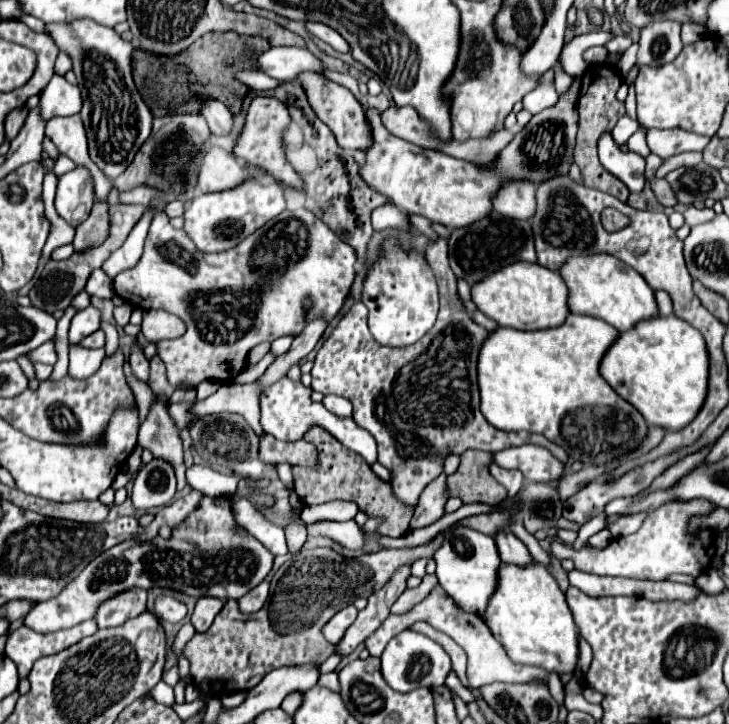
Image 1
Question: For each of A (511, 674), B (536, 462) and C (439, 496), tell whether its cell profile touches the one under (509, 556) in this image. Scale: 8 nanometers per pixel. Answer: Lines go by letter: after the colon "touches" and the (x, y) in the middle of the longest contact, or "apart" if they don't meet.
A: apart
B: apart
C: apart

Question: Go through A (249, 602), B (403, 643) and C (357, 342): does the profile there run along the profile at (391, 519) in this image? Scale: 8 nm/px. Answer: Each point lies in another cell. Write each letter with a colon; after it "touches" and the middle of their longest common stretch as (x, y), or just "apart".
A: apart
B: apart
C: touches (398, 499)

